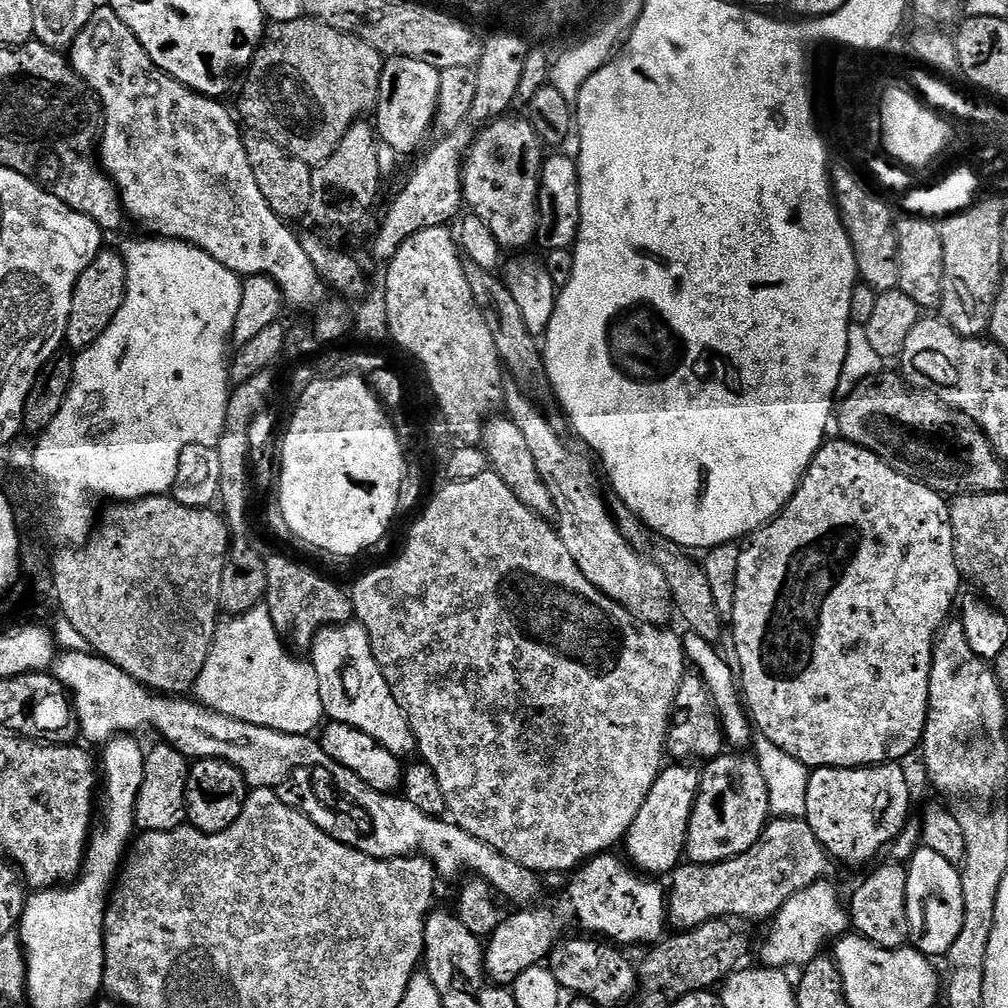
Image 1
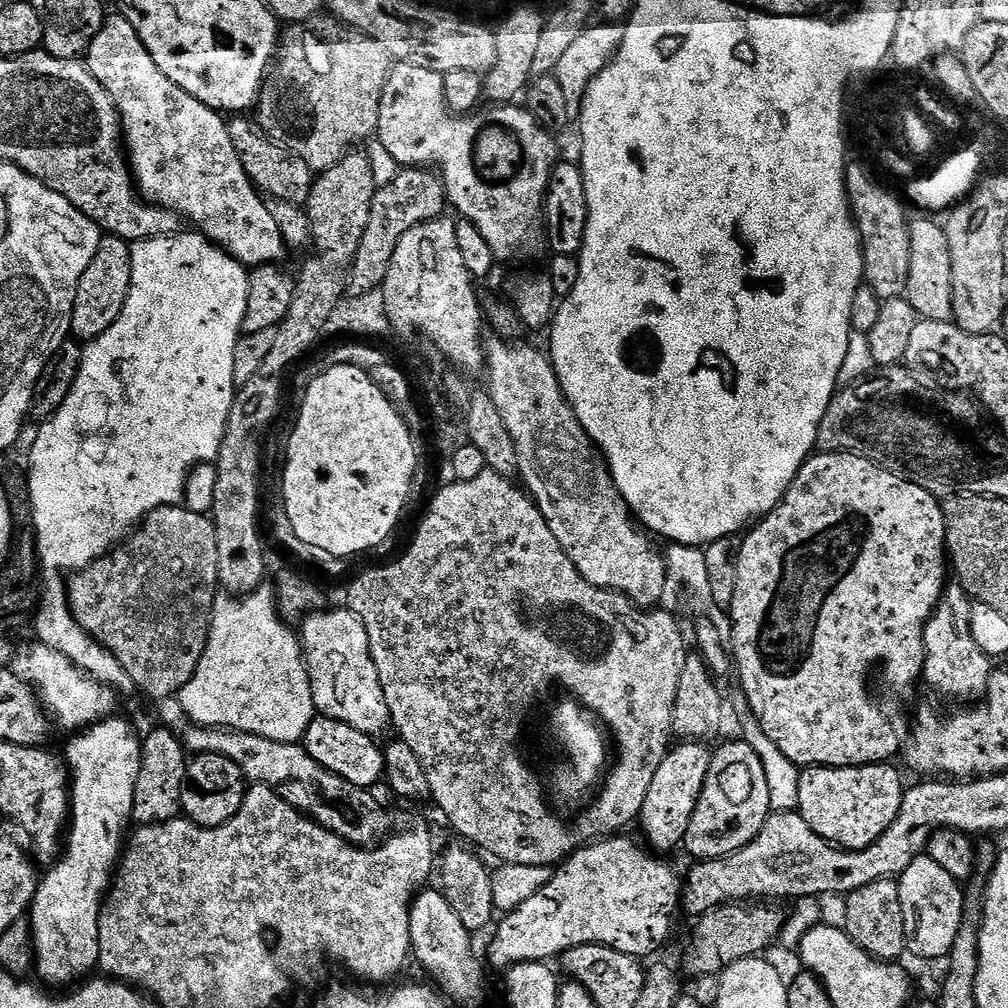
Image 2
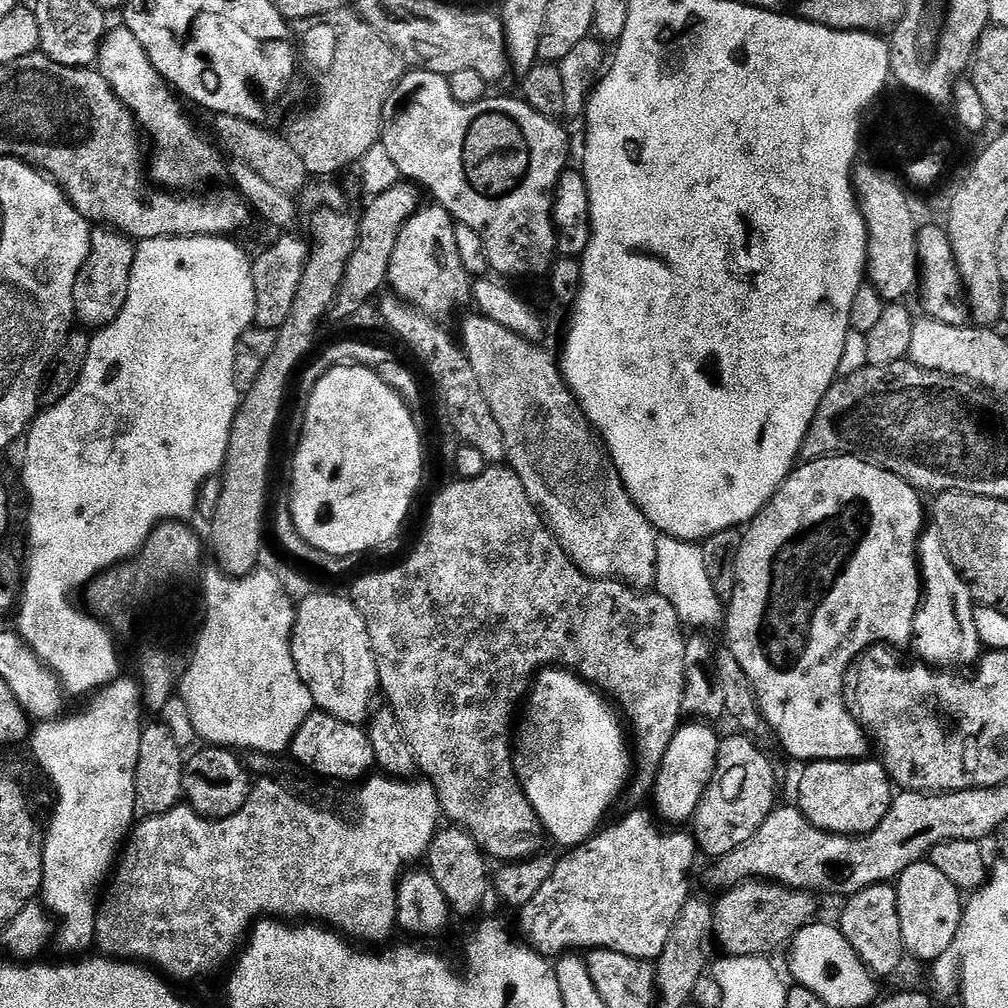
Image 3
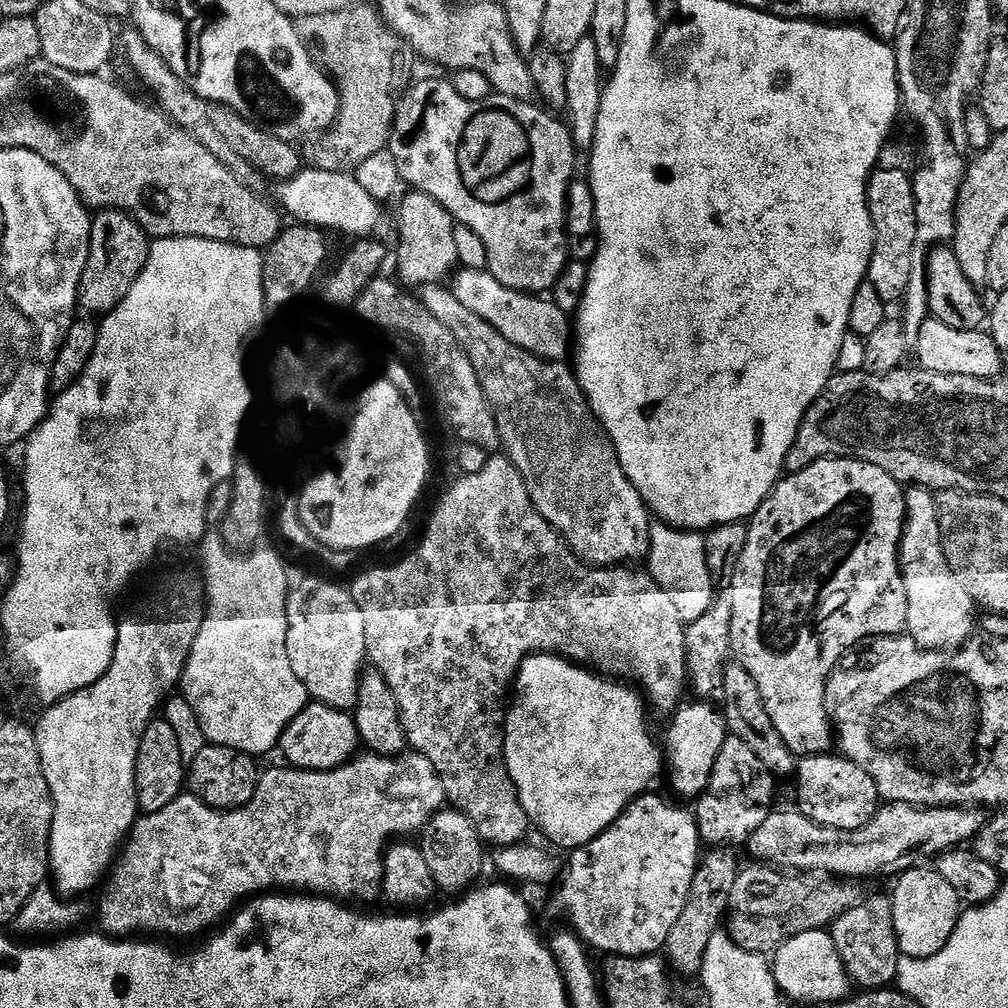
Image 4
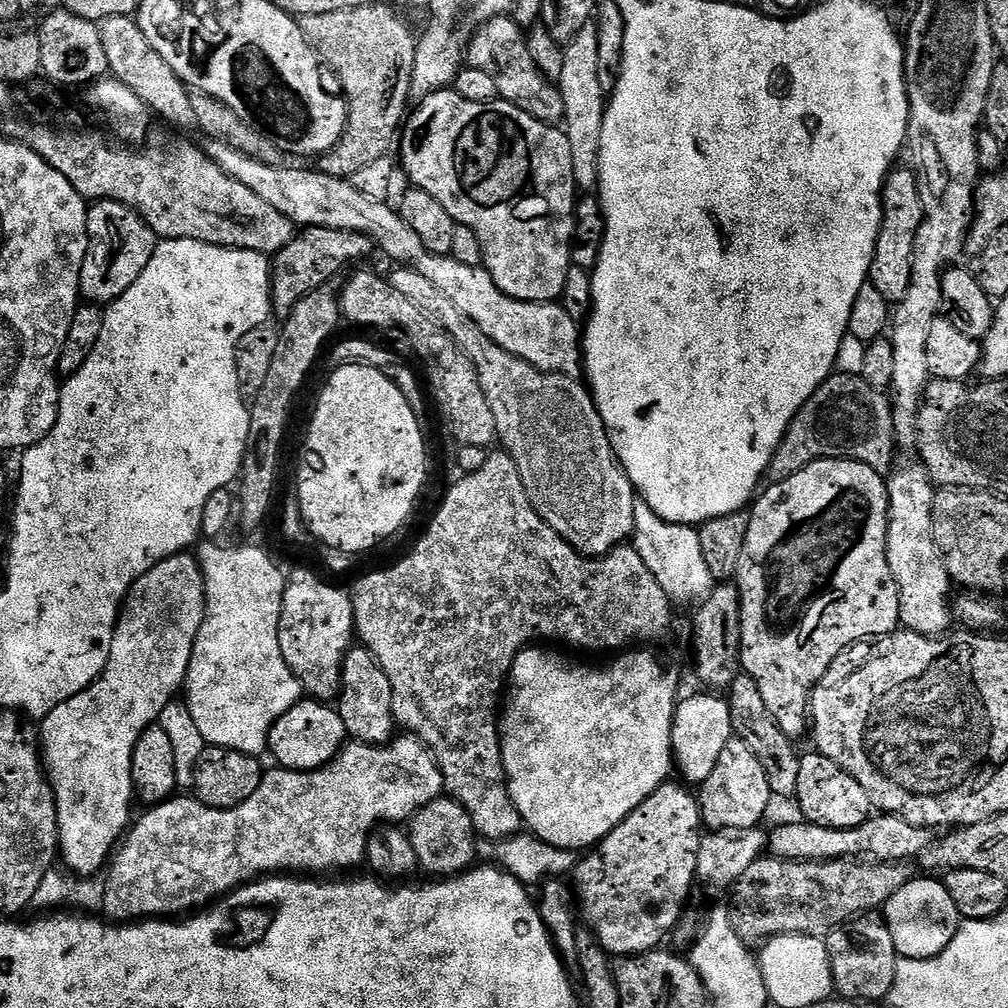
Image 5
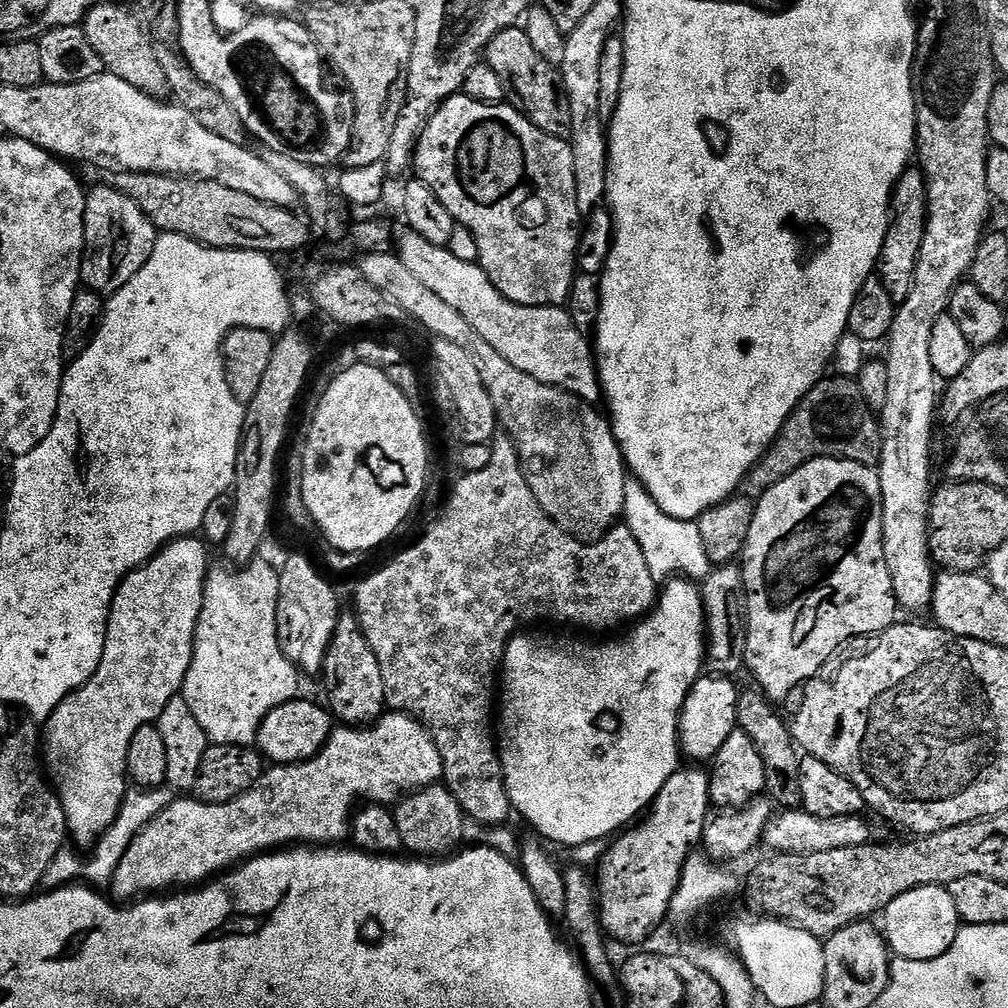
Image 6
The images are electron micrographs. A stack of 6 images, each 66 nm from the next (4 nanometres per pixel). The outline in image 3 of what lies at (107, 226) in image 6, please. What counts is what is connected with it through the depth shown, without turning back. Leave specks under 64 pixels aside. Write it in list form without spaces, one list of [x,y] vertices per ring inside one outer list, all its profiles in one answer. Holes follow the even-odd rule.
[[[96,226],[92,229],[92,249],[78,274],[78,282],[74,282],[74,310],[75,319],[80,320],[85,329],[99,330],[105,328],[118,314],[122,314],[122,306],[126,306],[126,294],[130,290],[130,274],[134,270],[134,258],[136,257],[137,241],[119,232],[116,228]]]

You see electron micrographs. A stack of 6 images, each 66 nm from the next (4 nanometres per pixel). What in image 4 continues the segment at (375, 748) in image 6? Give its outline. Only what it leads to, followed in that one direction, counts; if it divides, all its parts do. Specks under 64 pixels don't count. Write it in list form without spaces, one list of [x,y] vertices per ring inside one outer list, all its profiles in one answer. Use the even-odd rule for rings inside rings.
[[[409,750],[402,756],[394,757],[360,754],[340,768],[335,768],[329,772],[305,772],[303,768],[283,767],[272,768],[269,772],[267,769],[260,777],[258,790],[254,790],[254,798],[250,798],[250,802],[246,806],[234,808],[230,812],[221,812],[219,808],[206,806],[197,796],[181,794],[177,800],[170,802],[170,806],[166,806],[166,810],[141,815],[132,831],[128,833],[126,843],[107,877],[106,883],[103,885],[103,888],[105,887],[104,897],[100,900],[100,908],[98,904],[99,931],[113,938],[200,936],[207,928],[213,927],[212,929],[215,929],[233,909],[243,905],[249,898],[268,894],[273,890],[291,890],[296,894],[326,896],[341,902],[372,900],[375,896],[379,897],[382,892],[384,849],[397,838],[411,837],[408,836],[411,832],[413,834],[419,833],[428,825],[432,815],[441,811],[446,804],[442,778],[438,774],[438,770],[434,770],[434,762],[430,762],[430,758],[426,758],[421,752]]]

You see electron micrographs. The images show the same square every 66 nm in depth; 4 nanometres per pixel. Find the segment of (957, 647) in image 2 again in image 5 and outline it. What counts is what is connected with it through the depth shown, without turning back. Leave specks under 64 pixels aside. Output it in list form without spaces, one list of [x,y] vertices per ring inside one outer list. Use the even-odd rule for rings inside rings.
[[[912,458],[898,468],[887,477],[886,483],[888,561],[900,591],[900,623],[907,631],[923,636],[939,636],[947,633],[954,624],[954,608],[950,600],[948,604],[948,595],[954,589],[954,581],[948,575],[946,562],[934,542],[936,488],[919,459]]]

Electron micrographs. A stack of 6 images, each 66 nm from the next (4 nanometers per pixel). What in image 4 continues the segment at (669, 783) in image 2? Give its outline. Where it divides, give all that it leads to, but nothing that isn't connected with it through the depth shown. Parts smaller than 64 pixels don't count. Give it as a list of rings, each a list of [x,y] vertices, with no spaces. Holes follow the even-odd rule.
[[[708,702],[688,703],[681,703],[680,707],[671,713],[668,748],[666,744],[666,776],[668,772],[668,780],[672,783],[673,790],[684,802],[695,801],[707,790],[714,774],[714,762],[718,762],[718,750],[722,750],[730,735],[724,713],[719,707]]]

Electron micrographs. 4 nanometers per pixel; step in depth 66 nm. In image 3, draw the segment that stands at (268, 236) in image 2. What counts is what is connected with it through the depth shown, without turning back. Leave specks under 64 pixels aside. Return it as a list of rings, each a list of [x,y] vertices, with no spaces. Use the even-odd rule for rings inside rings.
[[[119,26],[107,33],[100,43],[100,54],[98,57],[98,71],[102,78],[111,86],[112,93],[126,105],[132,112],[133,118],[145,133],[152,135],[152,144],[156,149],[150,152],[150,176],[159,187],[171,190],[177,194],[188,194],[193,190],[200,190],[203,184],[208,184],[211,180],[225,179],[226,160],[221,149],[217,147],[211,139],[207,140],[202,133],[196,129],[196,124],[188,120],[184,113],[181,97],[170,87],[167,80],[161,76],[157,68],[150,62],[142,42],[134,38],[134,34],[126,26]]]

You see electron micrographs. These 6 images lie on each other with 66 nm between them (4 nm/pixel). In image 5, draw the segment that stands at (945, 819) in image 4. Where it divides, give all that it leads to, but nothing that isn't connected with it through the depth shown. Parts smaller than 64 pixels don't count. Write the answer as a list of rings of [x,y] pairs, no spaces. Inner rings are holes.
[[[876,814],[856,828],[827,828],[807,822],[780,824],[766,836],[766,848],[780,860],[843,860],[875,858],[881,862],[910,862],[934,843],[929,829],[906,822],[901,816]]]

